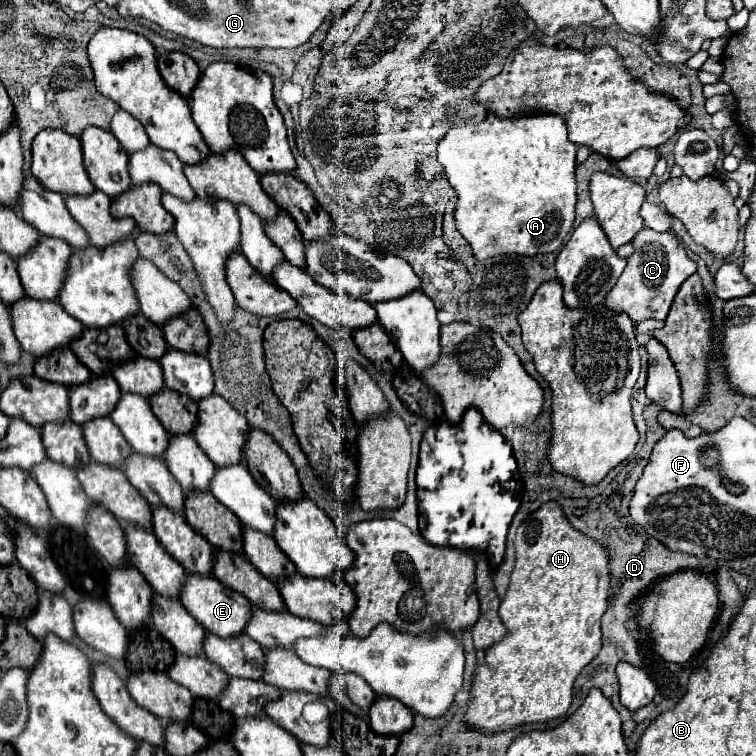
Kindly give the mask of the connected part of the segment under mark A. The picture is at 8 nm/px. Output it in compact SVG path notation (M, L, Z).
M488 114L484 122L458 122L438 144L438 162L444 166L448 182L456 190L458 202L454 224L470 242L478 260L500 254L536 256L556 252L574 222L576 206L576 146L566 136L566 124L560 116L538 114L522 118L498 118Z

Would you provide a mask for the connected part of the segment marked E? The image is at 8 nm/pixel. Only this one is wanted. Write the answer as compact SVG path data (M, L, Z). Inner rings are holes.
M186 574L186 582L182 584L180 602L206 630L210 630L222 638L240 634L246 628L246 622L252 612L250 602L246 598L242 598L242 594L238 594L234 590L226 590L226 586L222 586L222 582L218 582L218 578L214 578L212 574L206 574L206 576Z

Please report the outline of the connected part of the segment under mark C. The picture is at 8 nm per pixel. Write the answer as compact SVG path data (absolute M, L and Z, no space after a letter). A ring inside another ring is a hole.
M644 228L634 240L634 254L628 258L628 266L622 272L622 278L610 290L606 306L614 312L624 312L634 324L640 324L648 318L664 320L668 316L670 304L682 286L682 282L696 272L696 264L686 256L682 244L676 236L668 232L654 232Z

